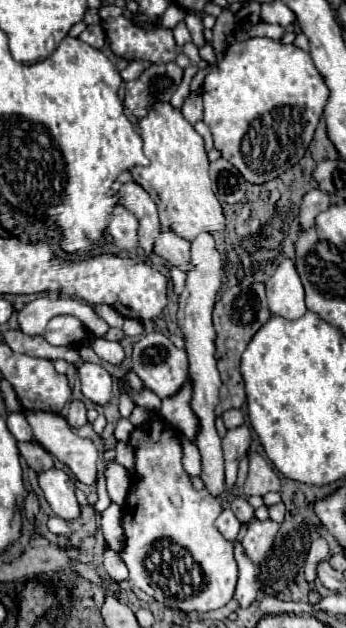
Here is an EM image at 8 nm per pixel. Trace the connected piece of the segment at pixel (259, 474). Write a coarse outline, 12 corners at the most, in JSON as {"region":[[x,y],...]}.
{"region":[[250,453],[244,495],[280,491],[280,479],[264,457]]}

